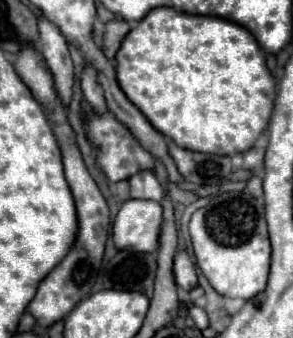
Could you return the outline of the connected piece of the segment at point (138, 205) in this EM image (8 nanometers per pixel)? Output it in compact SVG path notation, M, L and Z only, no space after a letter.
M127 200L113 224L113 240L119 250L157 252L163 208L155 200Z

